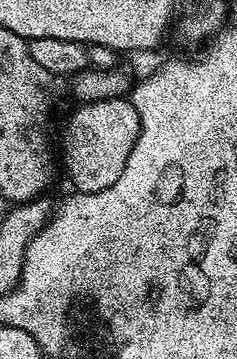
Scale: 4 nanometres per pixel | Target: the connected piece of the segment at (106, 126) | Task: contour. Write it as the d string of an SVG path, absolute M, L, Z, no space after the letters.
M127 97L85 102L77 107L68 118L64 166L79 193L102 192L102 188L110 188L110 184L122 176L126 160L130 152L134 152L134 144L140 135L140 117Z

